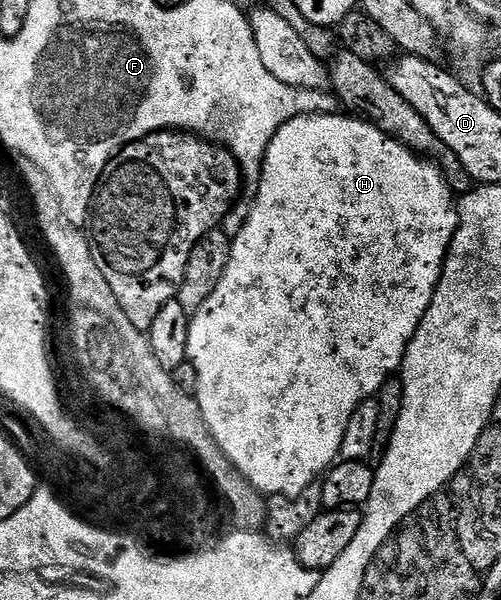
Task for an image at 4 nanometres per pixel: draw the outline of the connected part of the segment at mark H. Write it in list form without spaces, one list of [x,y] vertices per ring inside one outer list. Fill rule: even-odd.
[[[338,114],[335,116],[294,115],[293,119],[286,122],[275,134],[272,142],[269,143],[269,150],[265,155],[264,162],[261,163],[261,179],[257,181],[255,191],[257,191],[257,197],[254,198],[253,205],[249,208],[249,217],[246,218],[245,225],[238,230],[237,236],[235,232],[235,235],[232,237],[233,249],[231,250],[231,258],[227,262],[227,270],[223,274],[223,278],[219,278],[219,286],[215,286],[215,294],[211,294],[211,298],[207,298],[207,302],[203,302],[201,309],[192,313],[189,322],[187,360],[188,363],[195,366],[197,374],[197,391],[195,393],[197,405],[203,414],[205,424],[211,430],[213,443],[221,447],[225,457],[241,471],[243,478],[252,488],[257,489],[258,492],[269,498],[274,496],[294,498],[303,494],[312,483],[320,481],[325,473],[334,464],[338,463],[341,447],[347,434],[347,426],[351,422],[351,418],[361,409],[365,401],[374,399],[381,389],[400,373],[401,364],[405,361],[405,355],[407,354],[407,346],[411,342],[411,338],[415,338],[415,330],[419,330],[419,322],[423,322],[423,314],[427,314],[427,310],[431,306],[437,283],[441,277],[441,271],[445,265],[445,259],[449,253],[449,247],[453,241],[453,235],[457,232],[457,205],[455,203],[455,193],[450,188],[449,181],[445,179],[445,173],[441,171],[436,163],[418,156],[406,144],[401,144],[395,138],[391,138],[386,132],[379,131],[368,120],[354,118],[349,114]]]

